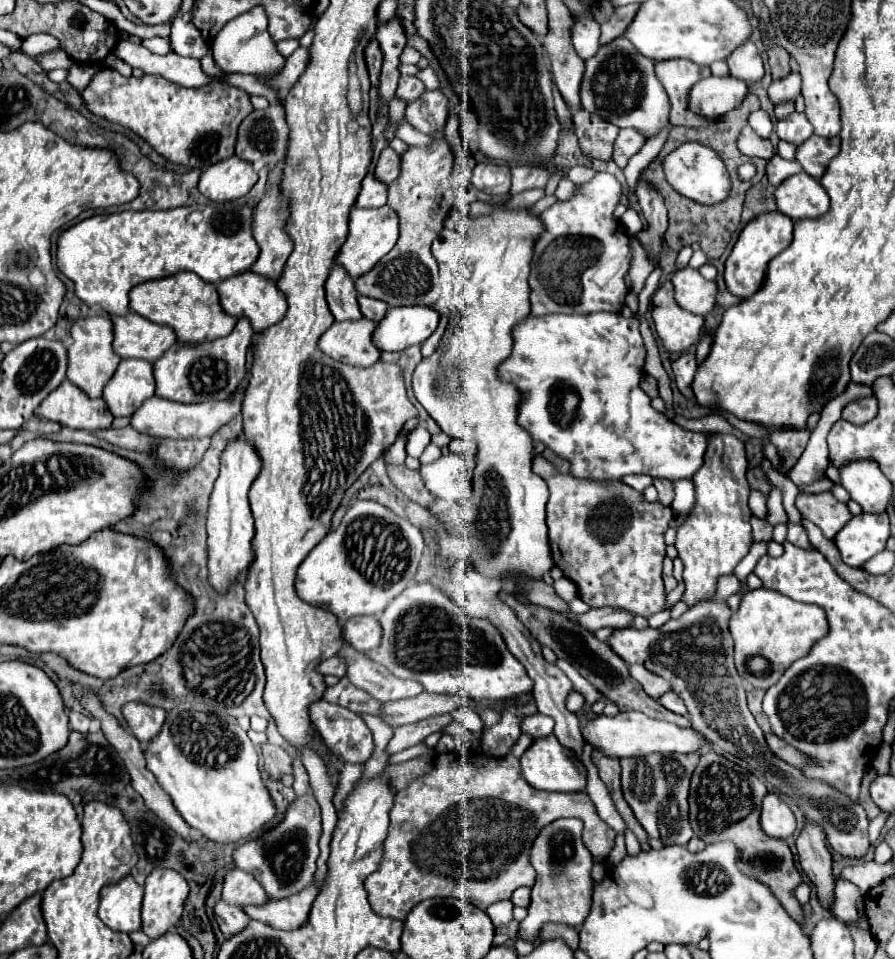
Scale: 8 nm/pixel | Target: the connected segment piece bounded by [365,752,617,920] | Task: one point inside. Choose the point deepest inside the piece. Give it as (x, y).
(464, 830)

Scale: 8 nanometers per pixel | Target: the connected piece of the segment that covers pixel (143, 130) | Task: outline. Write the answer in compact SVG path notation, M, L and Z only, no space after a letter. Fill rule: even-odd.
M113 68L101 70L81 96L93 114L137 132L167 160L201 170L233 156L237 128L253 112L249 94L223 82L183 88L153 74L123 78Z

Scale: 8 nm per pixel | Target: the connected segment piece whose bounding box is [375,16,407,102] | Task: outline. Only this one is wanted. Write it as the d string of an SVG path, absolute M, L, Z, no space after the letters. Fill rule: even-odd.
M391 18L389 22L383 22L377 28L377 42L383 52L383 72L381 72L381 82L379 82L379 96L389 102L391 96L397 90L397 80L399 80L399 66L401 66L401 52L407 46L407 34L403 28L401 18Z

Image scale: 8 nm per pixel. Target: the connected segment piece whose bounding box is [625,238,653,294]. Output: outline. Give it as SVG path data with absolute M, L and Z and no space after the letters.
M631 238L631 248L633 248L633 260L631 260L631 270L625 276L625 282L631 288L631 292L639 294L643 284L645 284L645 280L647 280L647 276L653 272L653 268L647 262L643 246L639 246L639 242L635 238Z

